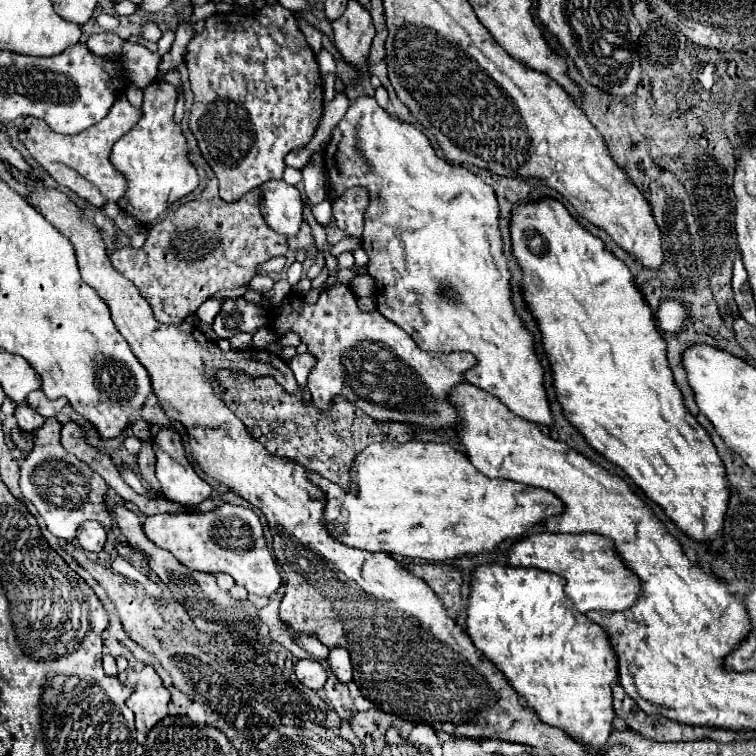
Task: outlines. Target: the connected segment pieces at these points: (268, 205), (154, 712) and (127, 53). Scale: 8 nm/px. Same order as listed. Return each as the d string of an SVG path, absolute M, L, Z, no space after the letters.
M284 180L262 184L260 212L272 230L286 238L296 236L304 222L304 200L300 190Z
M144 666L140 672L128 668L118 674L118 680L122 680L124 686L132 688L126 704L136 716L136 730L140 734L148 734L162 718L168 716L168 688L162 684L152 666Z
M126 42L122 48L122 54L118 56L128 70L130 82L138 88L144 88L158 76L158 62L160 56L156 52L150 52L146 46L136 46Z

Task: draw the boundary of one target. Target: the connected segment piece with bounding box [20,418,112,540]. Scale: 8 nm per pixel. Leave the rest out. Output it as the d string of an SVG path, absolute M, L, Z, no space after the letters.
M48 418L44 426L34 432L34 450L26 456L20 468L20 490L24 498L36 506L48 530L58 538L74 540L76 528L86 520L98 520L110 530L112 522L104 504L108 486L96 472L60 446L60 428L56 418Z

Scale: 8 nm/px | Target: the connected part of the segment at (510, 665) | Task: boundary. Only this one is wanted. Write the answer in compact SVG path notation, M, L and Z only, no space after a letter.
M506 564L480 566L476 570L476 580L472 582L466 624L476 648L502 670L512 688L526 698L526 704L544 724L568 732L568 736L592 750L602 750L606 746L616 716L610 684L618 678L618 660L612 652L608 634L580 614L568 600L562 576L536 568L512 568Z

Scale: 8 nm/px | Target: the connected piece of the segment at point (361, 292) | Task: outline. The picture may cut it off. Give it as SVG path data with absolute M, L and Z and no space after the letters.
M364 274L364 276L356 276L350 284L352 292L358 296L358 298L374 298L374 280L372 276Z

